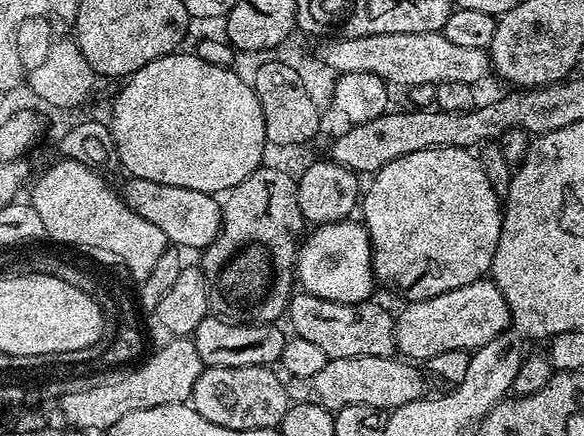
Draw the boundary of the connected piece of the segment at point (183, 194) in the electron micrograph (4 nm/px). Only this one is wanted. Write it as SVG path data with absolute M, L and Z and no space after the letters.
M130 176L127 184L120 188L123 202L144 222L160 226L167 241L179 249L198 248L204 250L222 230L222 205L211 193L188 190L184 186L164 186L164 182L148 182L148 178Z

